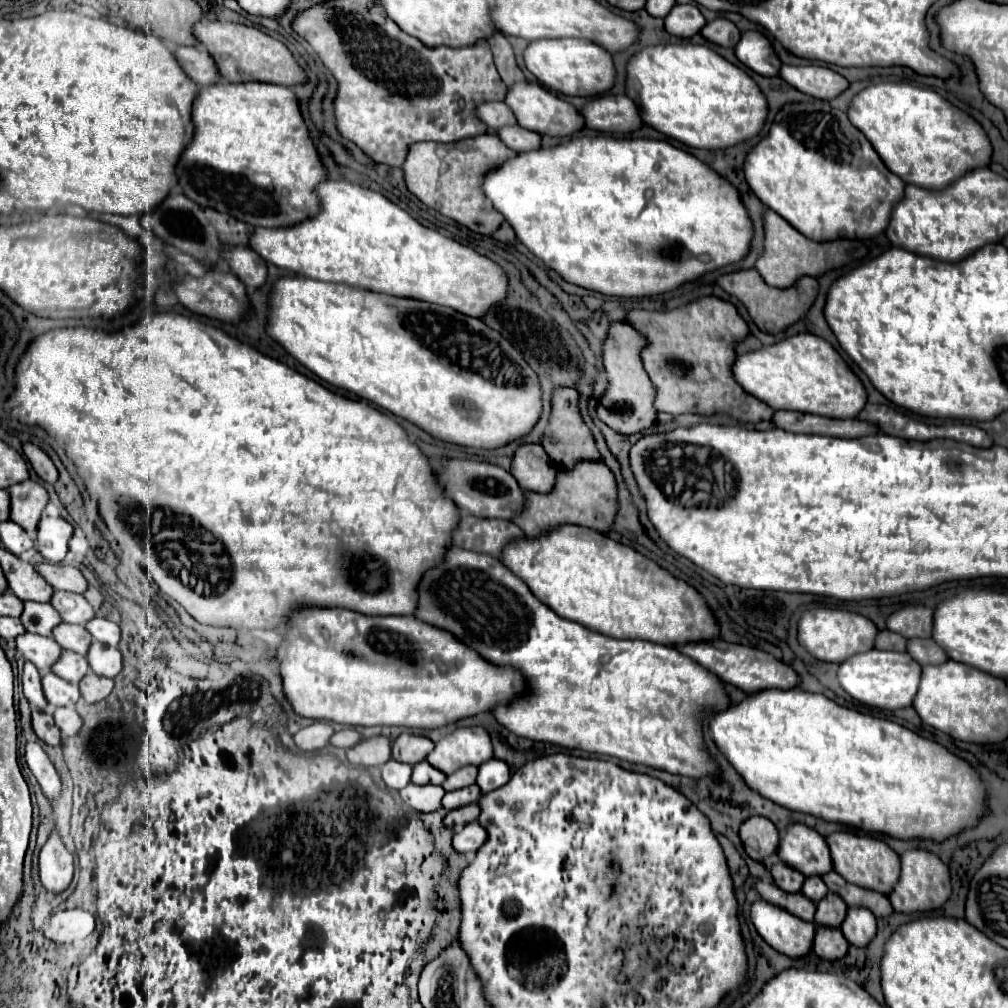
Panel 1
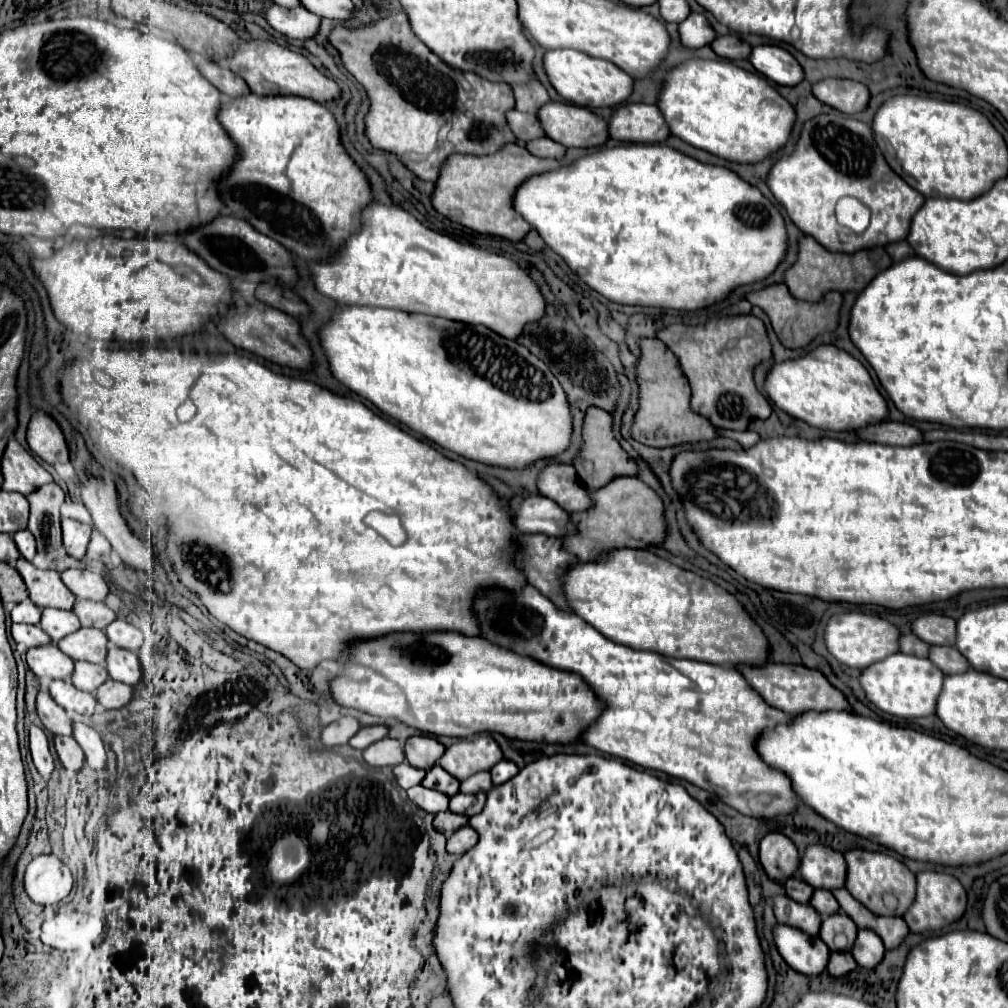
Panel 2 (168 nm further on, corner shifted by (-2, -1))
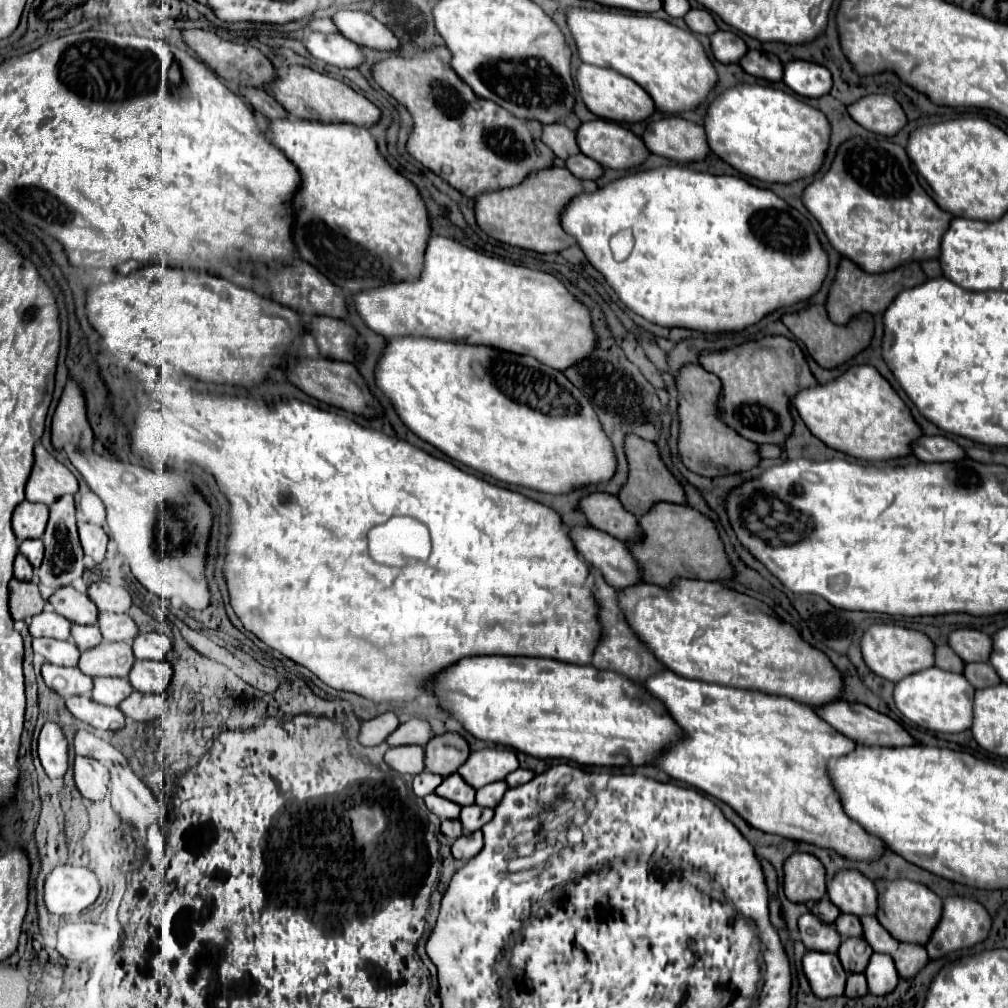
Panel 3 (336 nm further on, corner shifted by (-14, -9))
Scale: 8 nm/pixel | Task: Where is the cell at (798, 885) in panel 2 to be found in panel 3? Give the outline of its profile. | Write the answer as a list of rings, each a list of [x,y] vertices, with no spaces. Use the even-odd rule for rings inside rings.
[[[823,897],[821,901],[817,901],[811,911],[813,911],[821,921],[825,921],[825,923],[829,923],[829,925],[833,925],[833,923],[835,923],[835,917],[839,917],[839,913],[841,913],[827,897]]]

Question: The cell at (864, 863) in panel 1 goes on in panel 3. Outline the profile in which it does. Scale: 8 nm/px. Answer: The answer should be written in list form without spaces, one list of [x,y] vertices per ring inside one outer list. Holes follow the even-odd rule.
[[[909,879],[885,881],[885,889],[877,889],[877,895],[879,895],[877,907],[879,923],[887,931],[891,931],[891,935],[899,941],[925,945],[927,937],[931,937],[931,929],[935,929],[935,921],[939,921],[941,917],[941,897],[937,897],[927,885]]]

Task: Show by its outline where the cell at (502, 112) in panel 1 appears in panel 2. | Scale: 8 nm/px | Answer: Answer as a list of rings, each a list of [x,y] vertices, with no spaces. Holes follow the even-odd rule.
[[[509,111],[507,113],[507,121],[509,121],[509,127],[511,131],[515,133],[515,137],[519,139],[519,143],[527,143],[531,139],[539,139],[539,137],[545,137],[545,131],[539,123],[539,117],[537,115],[531,115],[531,113],[521,113],[521,111]]]

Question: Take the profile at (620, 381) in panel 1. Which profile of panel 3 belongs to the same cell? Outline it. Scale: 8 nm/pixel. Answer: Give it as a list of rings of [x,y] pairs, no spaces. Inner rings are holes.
[[[687,363],[675,377],[679,391],[679,459],[681,463],[703,477],[719,477],[739,473],[759,463],[757,445],[739,437],[731,427],[723,425],[715,411],[715,399],[721,391],[721,381],[697,363]]]

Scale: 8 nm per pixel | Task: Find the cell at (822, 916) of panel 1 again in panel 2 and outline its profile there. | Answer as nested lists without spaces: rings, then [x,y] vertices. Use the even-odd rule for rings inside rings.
[[[837,913],[837,915],[831,915],[827,919],[823,919],[823,925],[821,925],[821,933],[819,937],[827,943],[827,947],[831,951],[837,951],[833,939],[837,933],[843,933],[847,937],[847,947],[845,951],[851,949],[851,945],[855,943],[855,937],[857,937],[857,925],[845,915],[845,913]]]

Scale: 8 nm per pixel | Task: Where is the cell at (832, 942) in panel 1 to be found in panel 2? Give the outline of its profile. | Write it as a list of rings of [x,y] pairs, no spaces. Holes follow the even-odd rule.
[[[831,953],[827,971],[829,971],[831,977],[843,977],[849,971],[853,971],[855,967],[857,967],[857,963],[855,963],[851,953]]]

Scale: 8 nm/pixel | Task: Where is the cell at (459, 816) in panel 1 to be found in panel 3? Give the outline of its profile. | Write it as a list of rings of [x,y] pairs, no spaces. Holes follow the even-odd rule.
[[[449,819],[449,821],[443,821],[441,823],[441,833],[449,839],[457,839],[463,835],[463,825],[459,819]]]

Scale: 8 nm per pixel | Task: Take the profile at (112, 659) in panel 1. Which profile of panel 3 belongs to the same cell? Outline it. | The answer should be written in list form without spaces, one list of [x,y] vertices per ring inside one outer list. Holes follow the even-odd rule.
[[[135,661],[129,681],[133,689],[143,693],[165,693],[173,677],[169,661]]]

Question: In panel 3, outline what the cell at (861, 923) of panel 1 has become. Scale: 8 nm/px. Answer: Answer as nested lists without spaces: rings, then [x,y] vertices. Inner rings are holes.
[[[873,953],[871,961],[865,969],[865,977],[869,981],[869,991],[875,995],[885,995],[895,989],[899,981],[899,973],[895,969],[893,957],[885,953]]]

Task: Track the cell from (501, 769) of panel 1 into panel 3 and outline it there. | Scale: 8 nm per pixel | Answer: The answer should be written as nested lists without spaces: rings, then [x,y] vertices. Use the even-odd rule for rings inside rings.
[[[515,769],[513,773],[509,773],[507,775],[507,785],[509,787],[517,787],[517,785],[523,785],[523,783],[527,783],[527,781],[531,781],[535,777],[535,773],[533,771],[529,771],[529,769]]]

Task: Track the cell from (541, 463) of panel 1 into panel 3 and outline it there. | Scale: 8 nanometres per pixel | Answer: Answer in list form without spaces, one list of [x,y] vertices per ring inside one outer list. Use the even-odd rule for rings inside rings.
[[[595,491],[581,497],[579,507],[591,527],[609,533],[611,537],[619,537],[621,541],[635,541],[639,537],[637,517],[625,511],[615,495]]]

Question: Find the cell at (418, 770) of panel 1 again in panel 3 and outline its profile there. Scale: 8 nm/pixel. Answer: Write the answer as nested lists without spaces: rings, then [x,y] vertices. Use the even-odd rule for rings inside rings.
[[[459,773],[445,777],[443,783],[435,789],[435,793],[439,797],[445,797],[445,799],[461,805],[461,807],[475,803],[475,789],[471,785],[467,785]]]

